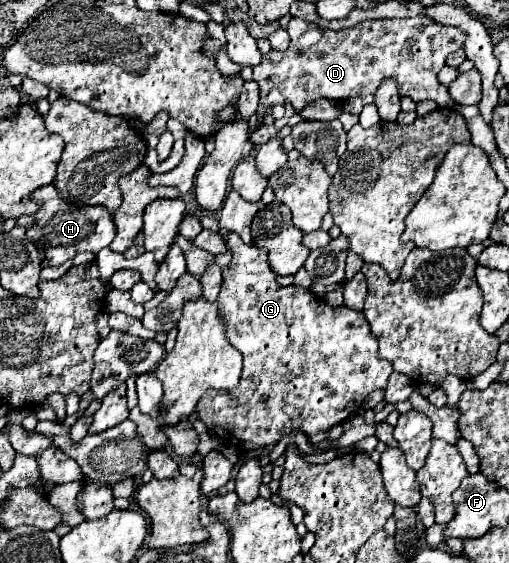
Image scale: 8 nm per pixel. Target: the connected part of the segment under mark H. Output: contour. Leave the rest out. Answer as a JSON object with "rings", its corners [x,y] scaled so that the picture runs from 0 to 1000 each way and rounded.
{"rings":[[[102,329],[67,339],[63,357],[71,357],[79,371],[55,385],[39,385],[31,396],[51,407],[51,417],[67,428],[75,442],[86,442],[83,474],[114,474],[126,464],[145,460],[157,446],[193,449],[196,442],[212,439],[228,417],[228,403],[220,400],[220,382],[212,371],[196,364],[193,368],[134,364],[122,350],[114,350]]]}

